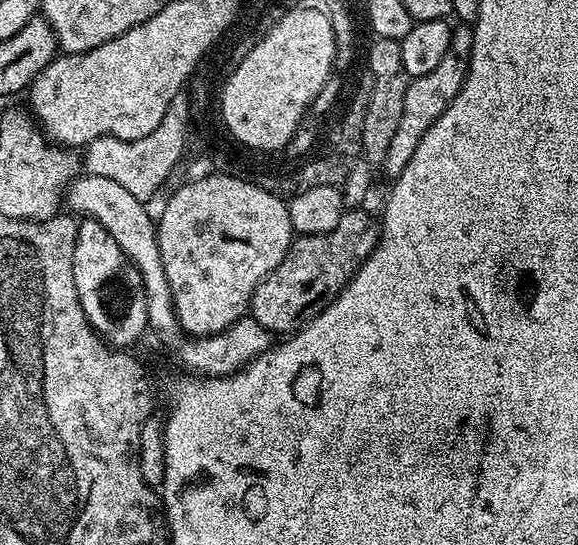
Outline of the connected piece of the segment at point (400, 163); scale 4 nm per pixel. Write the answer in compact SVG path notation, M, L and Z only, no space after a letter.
M461 23L453 29L451 43L447 47L447 55L443 55L443 60L439 62L439 67L435 71L427 71L427 75L414 77L407 87L407 99L403 99L403 116L399 118L399 131L395 131L395 139L391 139L391 147L387 151L383 162L383 168L390 175L396 175L407 167L411 155L415 155L415 147L419 147L419 139L427 135L427 131L447 111L451 99L459 95L463 83L467 79L469 69L469 56L473 46L473 31L468 24Z

